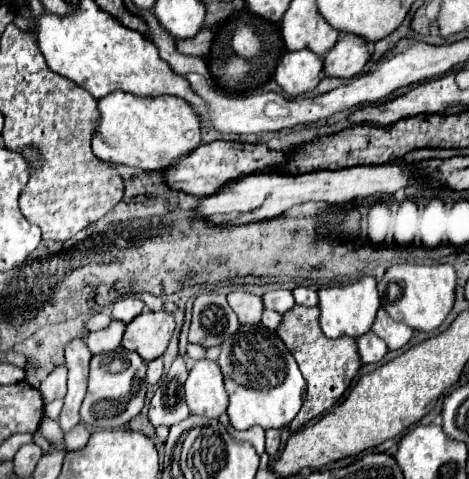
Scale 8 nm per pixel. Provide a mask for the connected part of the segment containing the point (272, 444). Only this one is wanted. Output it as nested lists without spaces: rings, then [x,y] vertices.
[[[266,430],[266,452],[270,456],[276,456],[280,448],[280,430]]]

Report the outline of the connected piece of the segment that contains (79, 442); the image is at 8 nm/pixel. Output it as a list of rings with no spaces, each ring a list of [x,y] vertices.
[[[80,422],[74,430],[70,430],[70,432],[64,436],[66,450],[80,450],[80,448],[84,448],[84,444],[88,442],[88,438],[90,438],[90,432],[88,432],[86,426]]]

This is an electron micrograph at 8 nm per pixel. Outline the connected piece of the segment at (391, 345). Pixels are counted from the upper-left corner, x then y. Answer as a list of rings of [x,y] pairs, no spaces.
[[[384,308],[378,310],[372,332],[386,342],[388,350],[400,350],[412,338],[412,328],[402,322],[394,322]]]

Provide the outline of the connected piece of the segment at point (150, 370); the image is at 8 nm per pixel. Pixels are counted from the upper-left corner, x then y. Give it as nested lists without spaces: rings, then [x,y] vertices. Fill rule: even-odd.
[[[156,358],[152,362],[148,362],[148,368],[146,368],[146,382],[148,384],[156,384],[162,376],[162,358]]]

